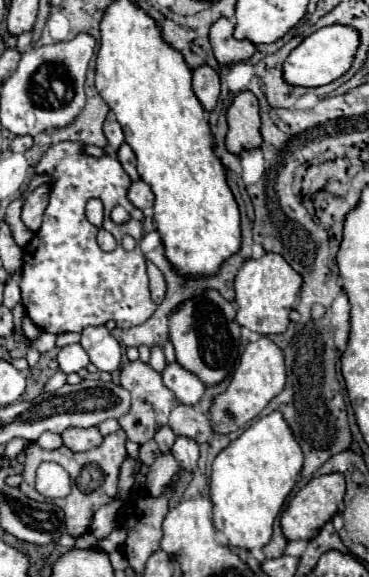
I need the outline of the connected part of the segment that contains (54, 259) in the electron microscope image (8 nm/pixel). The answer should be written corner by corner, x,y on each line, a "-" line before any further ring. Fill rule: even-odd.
63,141
53,145
41,157
35,171
51,173
53,169
55,181
49,195
49,205
45,209
43,225
23,251
21,297
25,311
39,329
55,335
65,331
79,333
87,325
105,325
107,321
115,321
119,329
127,329
143,323
157,309
149,295
145,255
141,255
141,249
125,251
119,243
123,233
133,235
137,241
141,241
143,235
143,213
127,199
131,179
115,157
85,157
81,147
81,143
-
93,197
103,201
103,227
111,231
119,243
111,253
99,249
95,241
97,227
91,225
85,217
85,205
-
115,205
121,205
129,211
131,219
127,225
115,225
111,221
109,213

